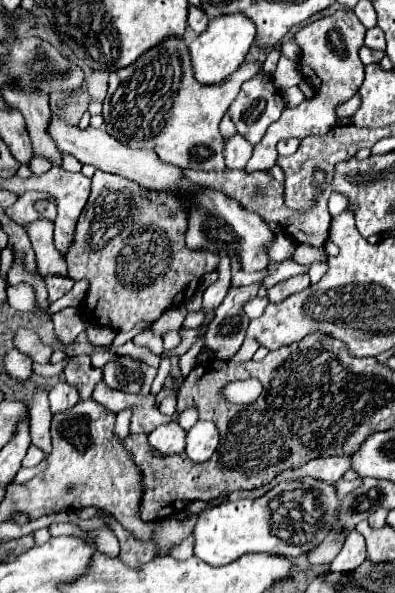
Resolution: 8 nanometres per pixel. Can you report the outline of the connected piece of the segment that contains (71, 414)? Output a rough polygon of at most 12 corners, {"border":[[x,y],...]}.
{"border":[[80,400],[52,418],[40,480],[108,480],[108,512],[156,554],[200,514],[144,522],[144,474],[116,414]]}

